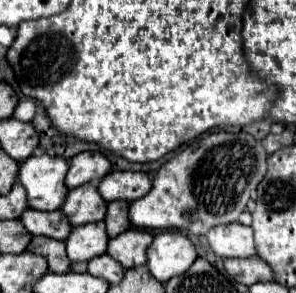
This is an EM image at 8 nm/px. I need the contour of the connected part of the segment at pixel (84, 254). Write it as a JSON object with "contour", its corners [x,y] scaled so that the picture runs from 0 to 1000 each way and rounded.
{"contour":[[[351,754],[250,775],[236,809],[223,816],[230,877],[243,898],[304,891],[331,870],[351,870],[358,843],[365,843],[365,795]]]}

